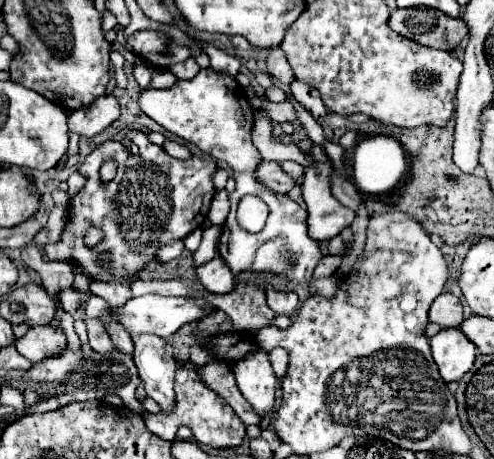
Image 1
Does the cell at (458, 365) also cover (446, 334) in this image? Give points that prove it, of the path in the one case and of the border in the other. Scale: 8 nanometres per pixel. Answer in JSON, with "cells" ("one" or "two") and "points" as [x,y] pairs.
{"cells":"one","points":[[454,350]]}

